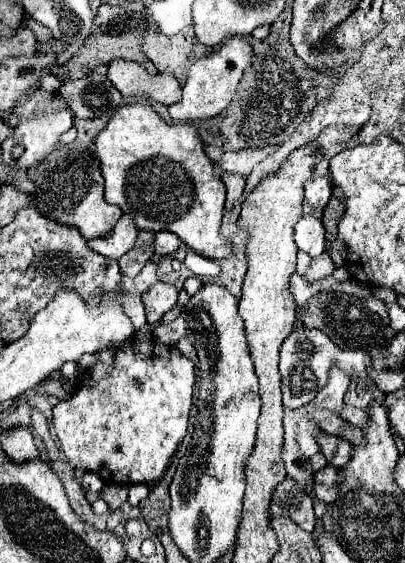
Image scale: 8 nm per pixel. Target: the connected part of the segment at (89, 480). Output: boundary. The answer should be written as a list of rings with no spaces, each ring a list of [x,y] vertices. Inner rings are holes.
[[[85,472],[81,484],[85,490],[91,490],[91,492],[99,492],[103,488],[103,480],[99,476],[95,476],[93,472]]]

